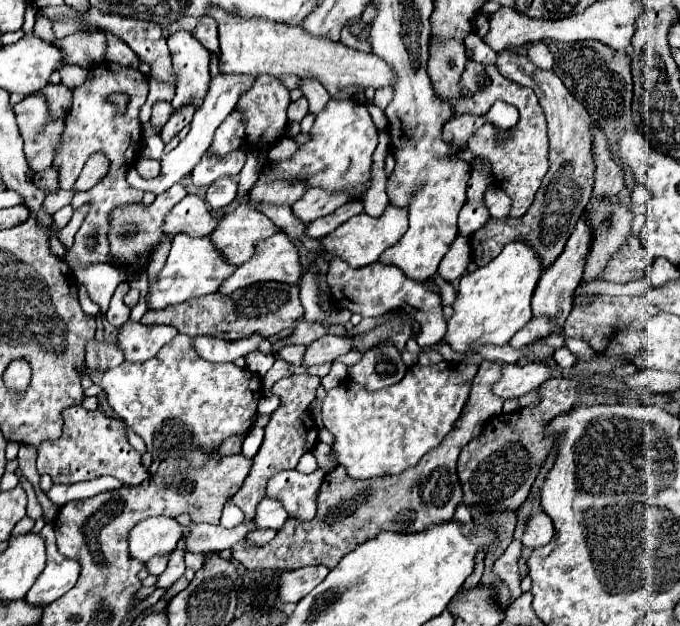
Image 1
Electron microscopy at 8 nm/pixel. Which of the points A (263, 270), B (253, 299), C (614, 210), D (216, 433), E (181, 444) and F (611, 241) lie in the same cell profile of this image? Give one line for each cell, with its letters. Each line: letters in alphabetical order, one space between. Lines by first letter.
A
B
C F
D E

